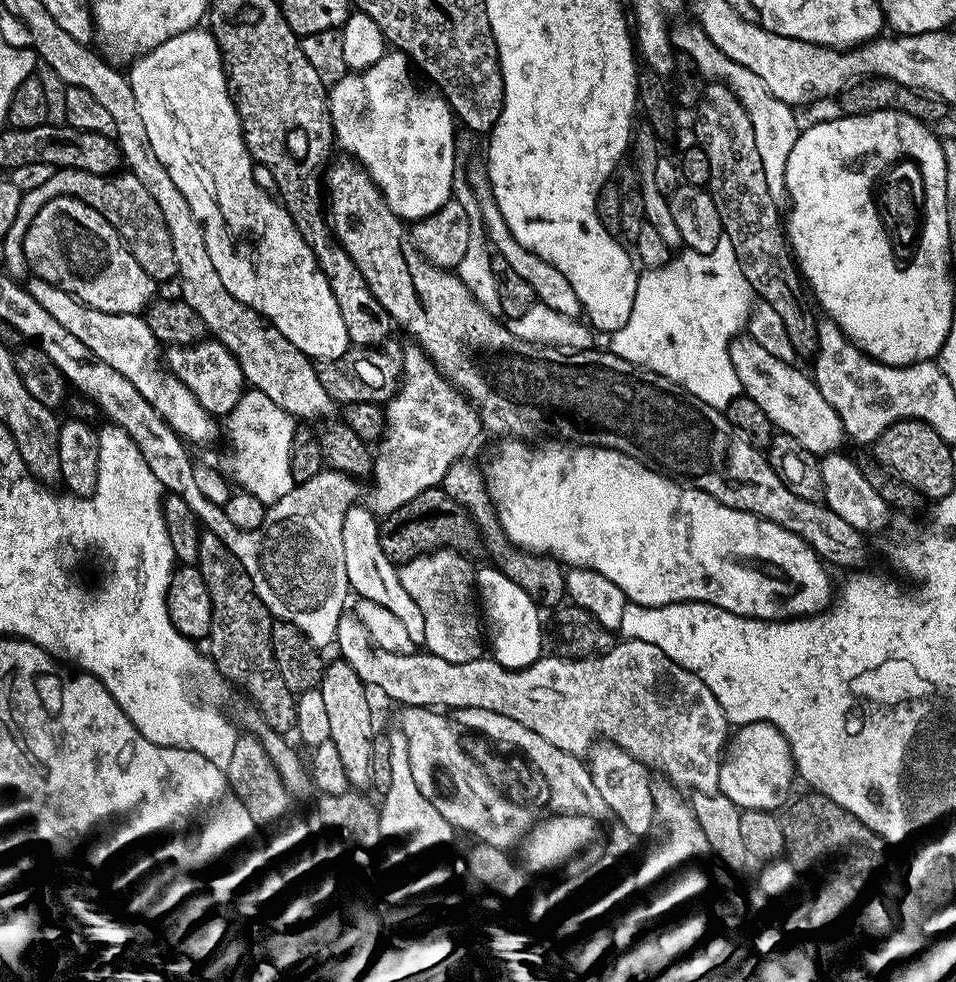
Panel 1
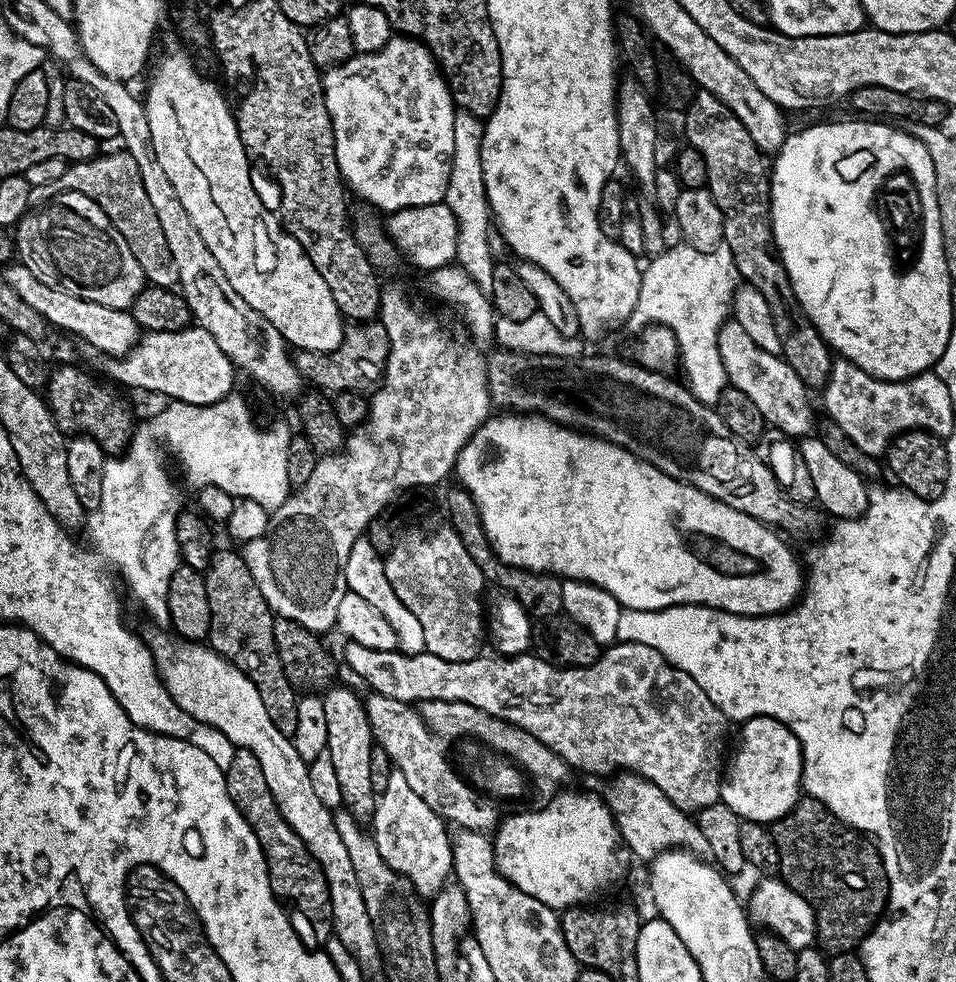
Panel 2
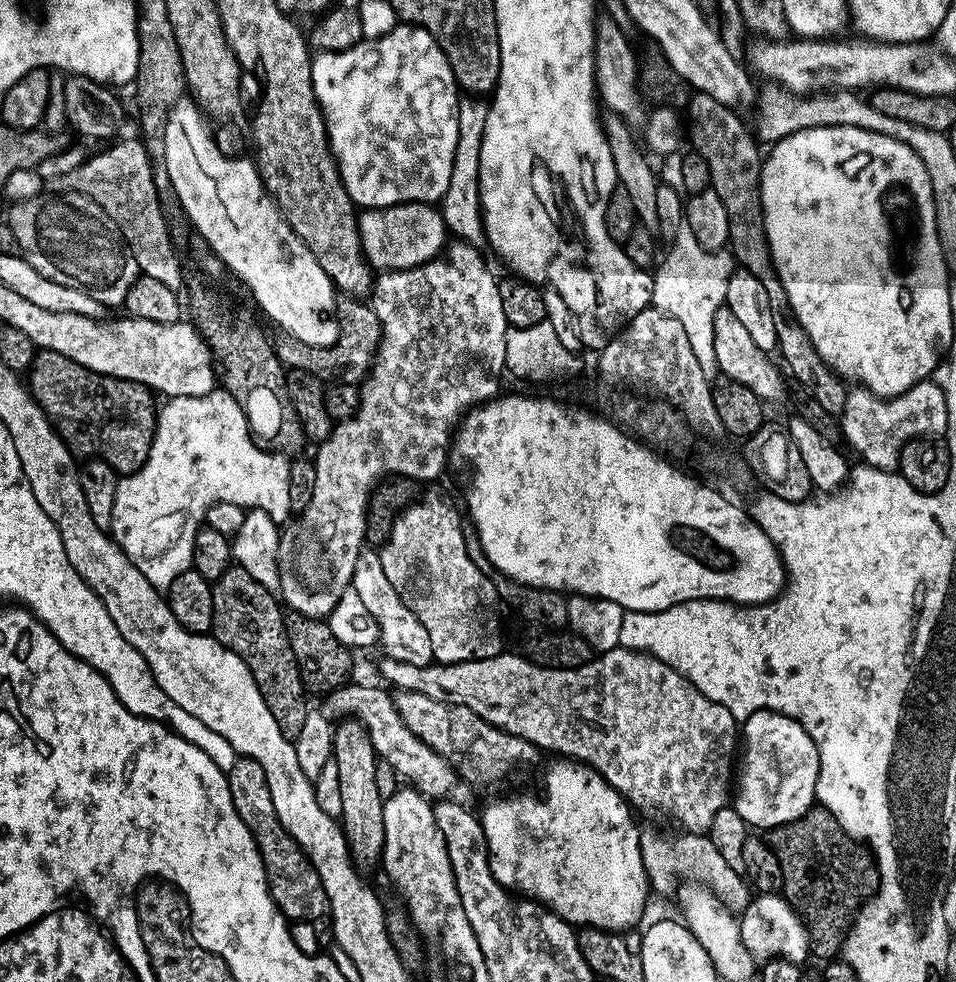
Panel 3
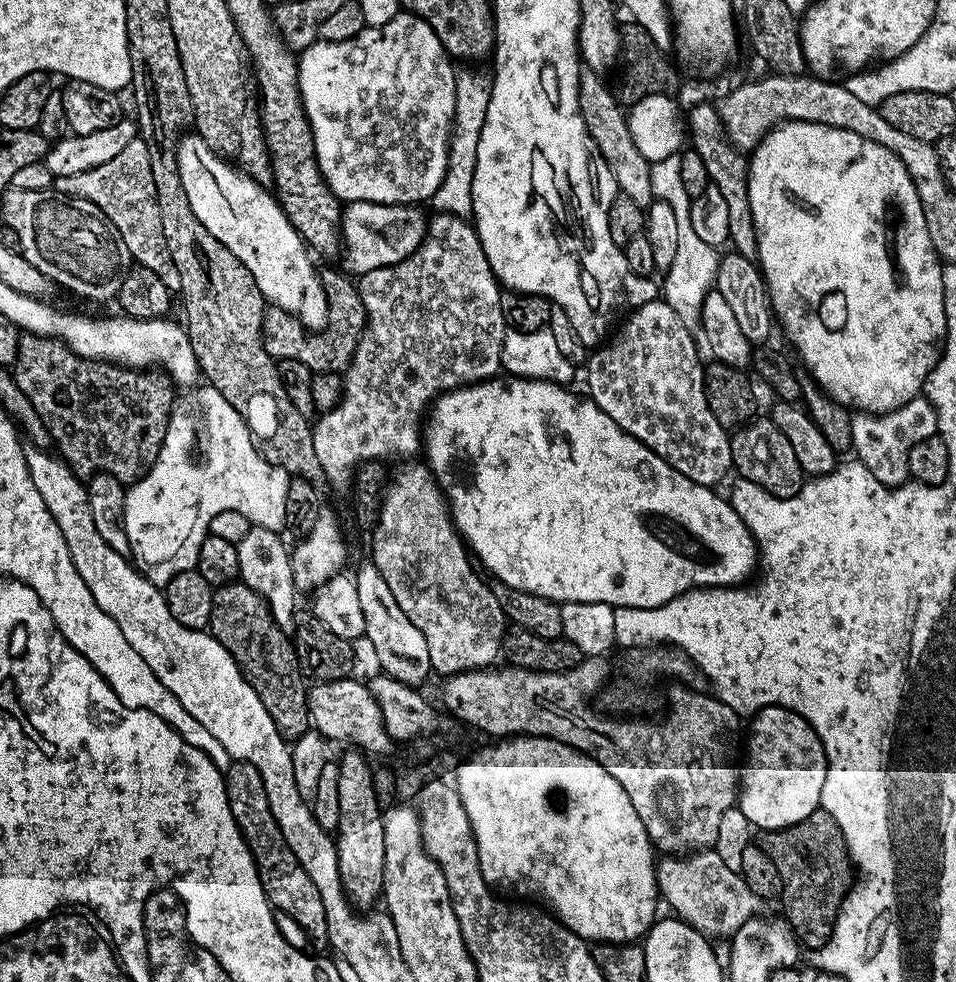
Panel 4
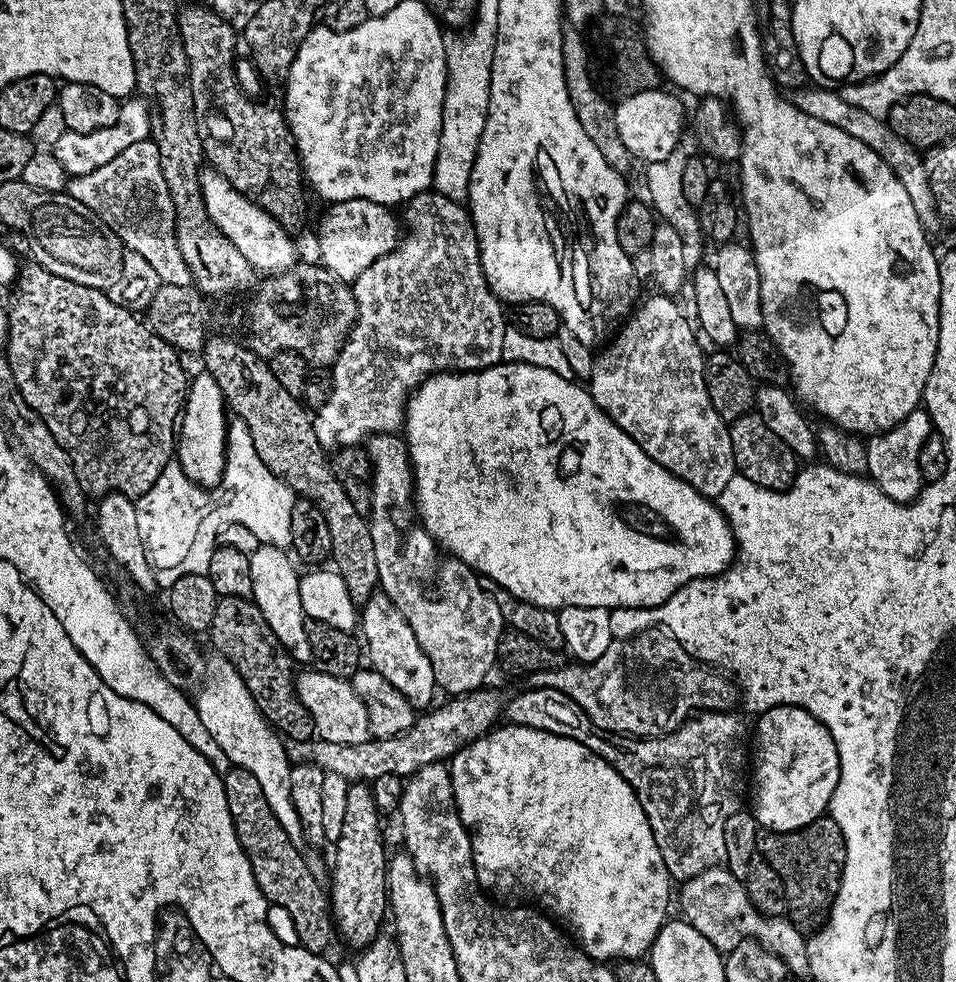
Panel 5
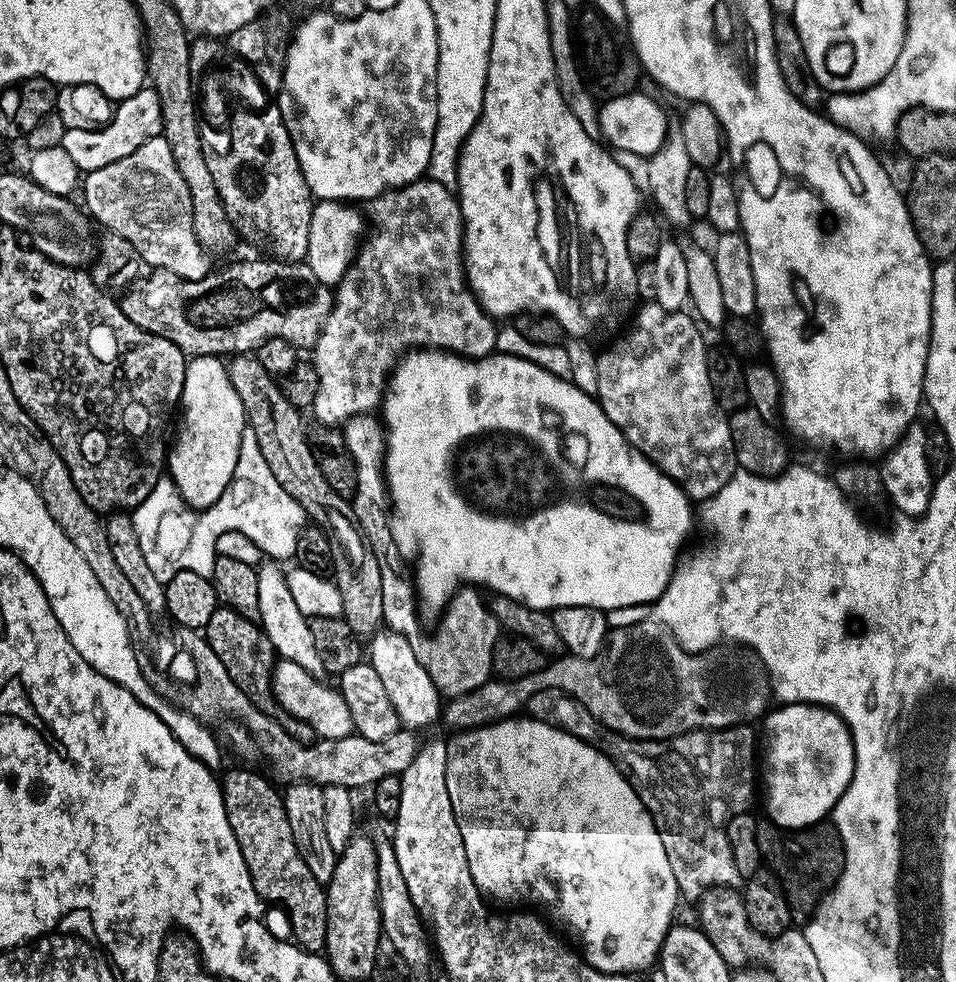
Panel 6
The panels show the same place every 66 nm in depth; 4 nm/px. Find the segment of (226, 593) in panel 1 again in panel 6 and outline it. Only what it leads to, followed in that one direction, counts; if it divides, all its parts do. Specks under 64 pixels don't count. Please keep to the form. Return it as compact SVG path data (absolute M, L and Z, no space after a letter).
M218 606L214 610L214 614L210 614L210 622L202 629L202 635L208 640L208 644L214 653L218 654L218 658L222 660L222 665L226 666L226 671L234 680L234 685L249 696L254 707L260 710L262 714L269 715L274 722L278 722L282 730L286 734L290 734L290 738L294 738L303 744L312 744L318 739L312 726L292 717L276 701L276 696L272 692L272 678L278 657L270 638L266 638L264 629L260 627L257 621L238 614L233 608Z

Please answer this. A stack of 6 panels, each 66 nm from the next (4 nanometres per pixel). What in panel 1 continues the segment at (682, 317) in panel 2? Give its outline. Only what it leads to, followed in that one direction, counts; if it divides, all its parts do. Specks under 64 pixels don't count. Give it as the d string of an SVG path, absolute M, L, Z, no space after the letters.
M722 243L718 250L710 254L683 251L675 251L657 265L643 269L638 290L638 306L634 306L630 322L626 322L622 330L618 330L613 343L616 345L611 345L610 351L622 362L647 366L651 371L670 378L670 382L682 386L682 390L698 398L698 402L720 410L737 391L730 372L726 343L733 329L741 323L749 302L750 289L746 278L742 278L742 270L738 266L732 244Z

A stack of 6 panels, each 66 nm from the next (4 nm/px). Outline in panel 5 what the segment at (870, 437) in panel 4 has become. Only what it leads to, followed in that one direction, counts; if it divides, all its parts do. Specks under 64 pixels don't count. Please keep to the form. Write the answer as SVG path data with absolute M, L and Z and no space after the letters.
M923 407L914 409L898 426L879 433L867 441L866 466L867 475L896 504L911 504L925 487L922 470L918 466L918 454L922 454L922 442L934 434L934 422Z

